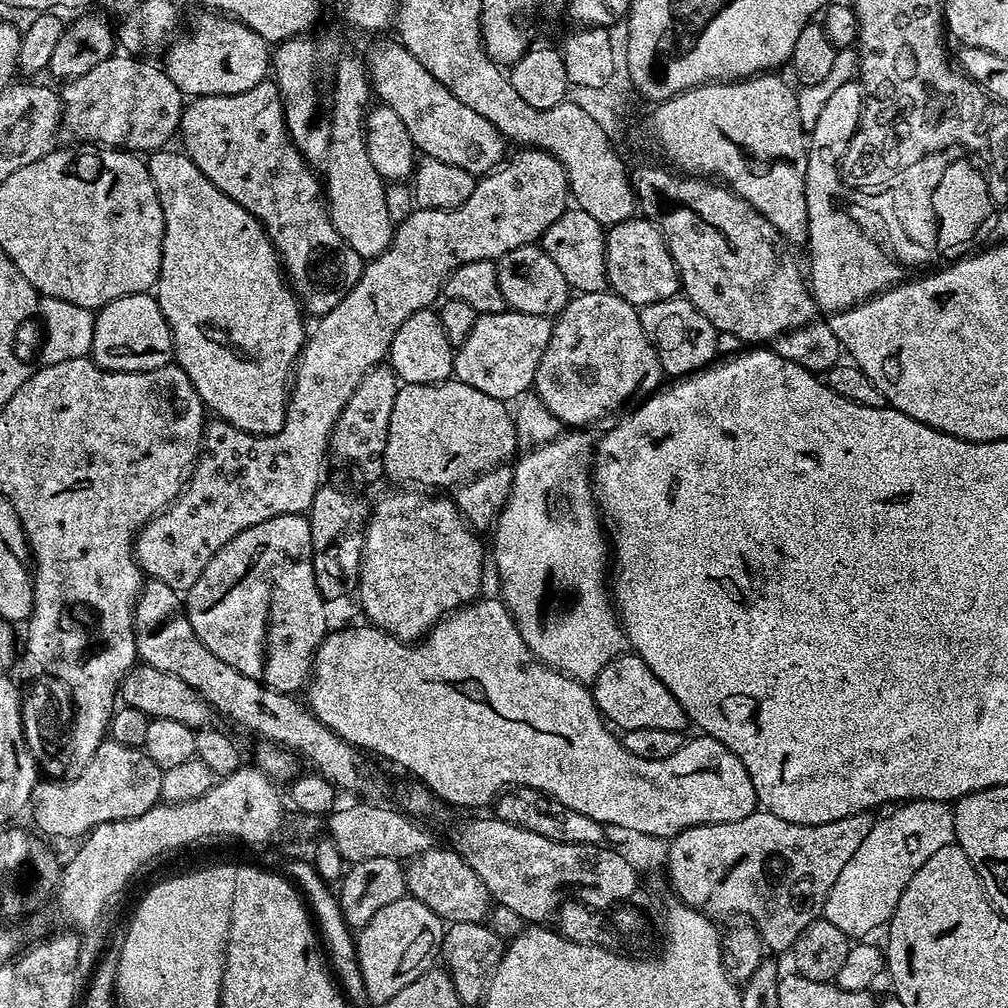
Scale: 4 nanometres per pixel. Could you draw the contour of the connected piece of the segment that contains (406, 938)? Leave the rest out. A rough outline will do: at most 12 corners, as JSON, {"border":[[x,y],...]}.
{"border":[[406,894],[355,937],[383,1006],[437,963],[445,921]]}

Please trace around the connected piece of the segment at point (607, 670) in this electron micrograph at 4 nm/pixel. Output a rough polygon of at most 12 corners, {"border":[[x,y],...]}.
{"border":[[635,654],[611,660],[590,691],[624,732],[689,727],[678,698]]}

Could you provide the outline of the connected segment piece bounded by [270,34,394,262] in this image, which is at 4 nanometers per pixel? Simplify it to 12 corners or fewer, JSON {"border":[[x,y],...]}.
{"border":[[293,36],[270,68],[334,230],[390,246],[370,162],[370,81],[336,36]]}

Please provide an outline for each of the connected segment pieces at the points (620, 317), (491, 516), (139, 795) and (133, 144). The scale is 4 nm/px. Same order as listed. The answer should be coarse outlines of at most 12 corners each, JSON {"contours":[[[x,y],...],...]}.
{"contours":[[[573,295],[534,392],[569,429],[661,384],[637,305]],[[455,378],[401,383],[384,476],[473,529],[512,492],[516,421]],[[111,738],[73,780],[41,779],[45,837],[84,838],[161,803],[163,771]],[[113,54],[67,81],[62,124],[151,154],[186,97],[159,63]]]}

